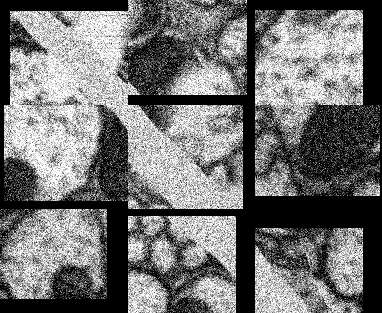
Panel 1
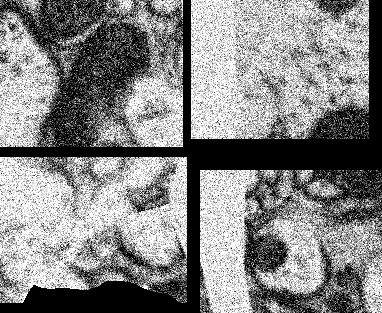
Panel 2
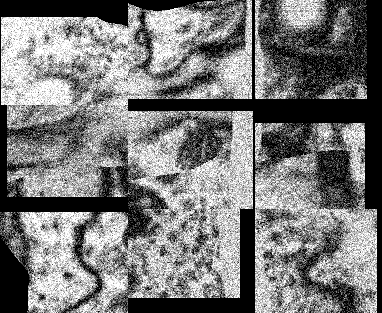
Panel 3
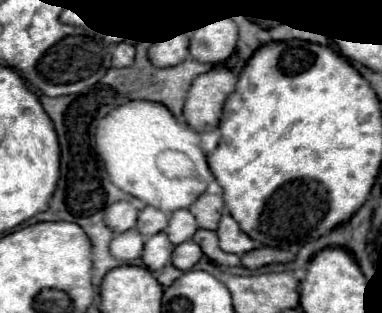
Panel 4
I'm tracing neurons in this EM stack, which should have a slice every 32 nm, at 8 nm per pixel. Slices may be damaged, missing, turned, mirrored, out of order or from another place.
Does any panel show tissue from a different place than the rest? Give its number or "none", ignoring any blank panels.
3

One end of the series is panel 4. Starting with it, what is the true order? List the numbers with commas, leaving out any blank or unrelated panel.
4, 1, 2

